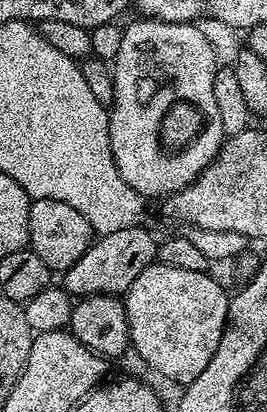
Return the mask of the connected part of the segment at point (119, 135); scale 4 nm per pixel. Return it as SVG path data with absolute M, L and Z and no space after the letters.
M137 19L122 30L120 39L120 51L115 55L112 62L112 72L114 74L114 104L109 106L110 114L110 153L114 157L116 167L124 179L137 193L141 193L143 198L162 197L169 198L171 195L180 192L184 187L192 184L214 161L224 140L222 124L220 123L220 111L216 107L216 94L212 92L212 83L216 72L214 65L214 49L210 46L210 41L206 38L206 33L197 24L177 25L176 23L164 23L163 21L151 21L149 19Z

